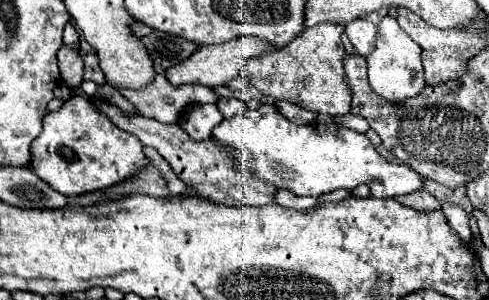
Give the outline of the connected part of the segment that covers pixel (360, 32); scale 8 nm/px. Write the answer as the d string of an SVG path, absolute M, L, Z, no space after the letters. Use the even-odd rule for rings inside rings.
M354 19L352 23L346 25L346 35L356 49L356 55L362 55L362 57L370 55L370 51L374 49L376 31L378 27L366 19Z

